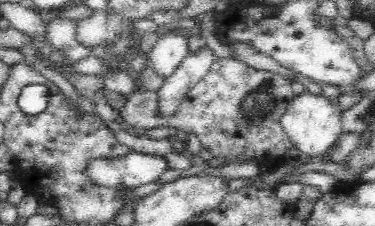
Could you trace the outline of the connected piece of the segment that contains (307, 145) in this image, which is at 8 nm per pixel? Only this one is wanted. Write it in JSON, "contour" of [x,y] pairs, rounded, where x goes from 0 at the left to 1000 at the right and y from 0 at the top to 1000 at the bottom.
{"contour":[[[819,398],[789,420],[760,478],[747,549],[776,624],[776,646],[797,677],[819,686],[835,712],[867,708],[891,664],[891,646],[915,602],[904,469],[859,416],[832,416]]]}

